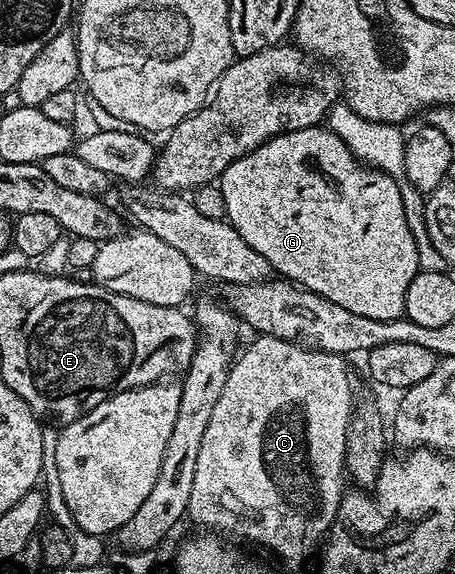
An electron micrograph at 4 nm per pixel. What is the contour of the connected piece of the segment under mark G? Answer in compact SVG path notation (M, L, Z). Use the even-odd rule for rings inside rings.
M317 125L297 131L287 131L285 135L266 141L258 149L238 157L238 161L231 163L220 175L218 186L222 197L226 197L227 222L232 224L238 237L242 237L246 245L250 245L250 249L262 253L262 257L270 261L272 270L277 276L321 295L326 301L342 305L343 309L358 313L361 317L391 320L399 319L404 315L406 289L410 289L410 281L414 281L417 271L420 270L420 262L418 261L418 245L414 245L414 233L410 233L410 225L406 225L404 198L400 193L401 184L393 176L379 171L377 167L369 167L367 163L360 162L356 154L344 144L340 137L328 130L327 126Z

